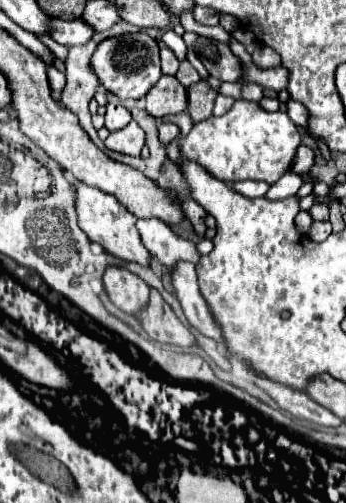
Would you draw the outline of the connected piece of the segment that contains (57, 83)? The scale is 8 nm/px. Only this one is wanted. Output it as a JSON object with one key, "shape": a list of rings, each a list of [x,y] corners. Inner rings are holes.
{"shape":[[[47,67],[47,75],[49,75],[49,85],[51,85],[51,93],[55,99],[61,97],[61,91],[65,87],[65,73],[61,73],[57,67]]]}

